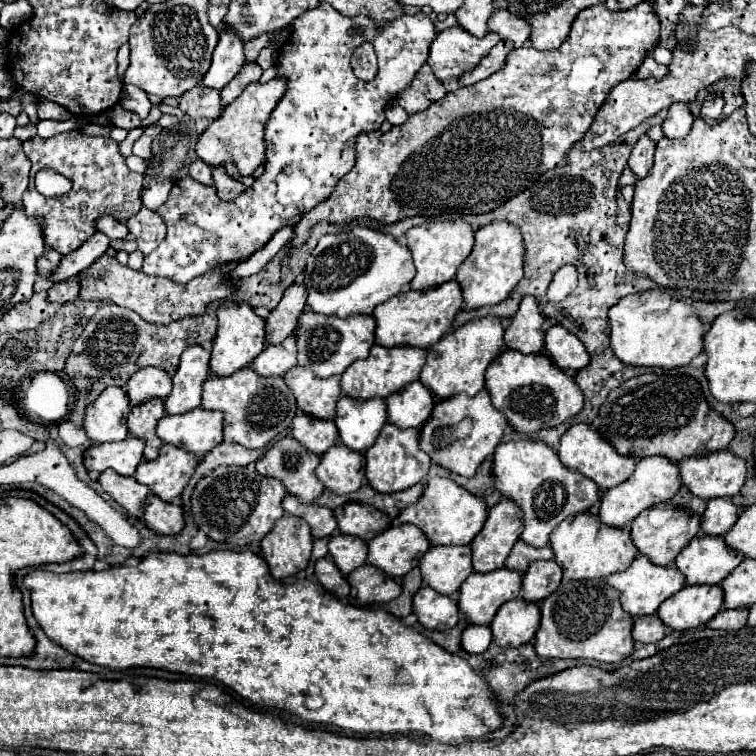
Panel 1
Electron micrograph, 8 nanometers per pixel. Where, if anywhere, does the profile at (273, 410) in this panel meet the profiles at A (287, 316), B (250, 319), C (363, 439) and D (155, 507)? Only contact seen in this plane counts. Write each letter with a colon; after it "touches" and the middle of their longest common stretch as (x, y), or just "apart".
A: apart
B: touches (231, 374)
C: apart
D: apart

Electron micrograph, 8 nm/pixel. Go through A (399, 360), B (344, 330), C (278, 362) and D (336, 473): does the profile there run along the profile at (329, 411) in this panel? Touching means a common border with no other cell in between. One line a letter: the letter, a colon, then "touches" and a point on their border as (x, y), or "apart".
A: touches (340, 385)
B: touches (315, 374)
C: touches (289, 369)
D: apart

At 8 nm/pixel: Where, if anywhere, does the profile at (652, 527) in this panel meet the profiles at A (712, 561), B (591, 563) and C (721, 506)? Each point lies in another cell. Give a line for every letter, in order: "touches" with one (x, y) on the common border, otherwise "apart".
A: touches (685, 546)
B: touches (633, 540)
C: touches (700, 524)

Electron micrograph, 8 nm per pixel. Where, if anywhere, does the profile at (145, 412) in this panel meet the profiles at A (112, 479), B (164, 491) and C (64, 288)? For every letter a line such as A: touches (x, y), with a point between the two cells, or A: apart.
A: apart
B: touches (157, 456)
C: apart

